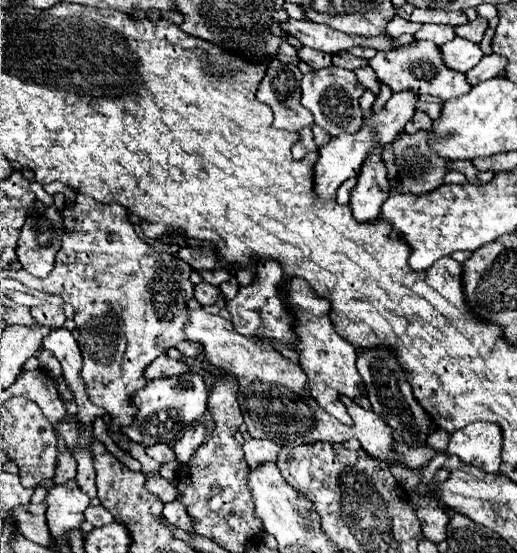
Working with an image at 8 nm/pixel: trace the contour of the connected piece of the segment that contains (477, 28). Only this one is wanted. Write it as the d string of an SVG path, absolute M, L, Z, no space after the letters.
M476 18L474 22L466 22L466 24L462 24L462 26L456 26L454 32L456 32L456 36L460 36L460 38L468 38L468 40L472 40L472 42L480 42L482 36L484 36L484 32L486 32L486 28L488 28L488 20Z

